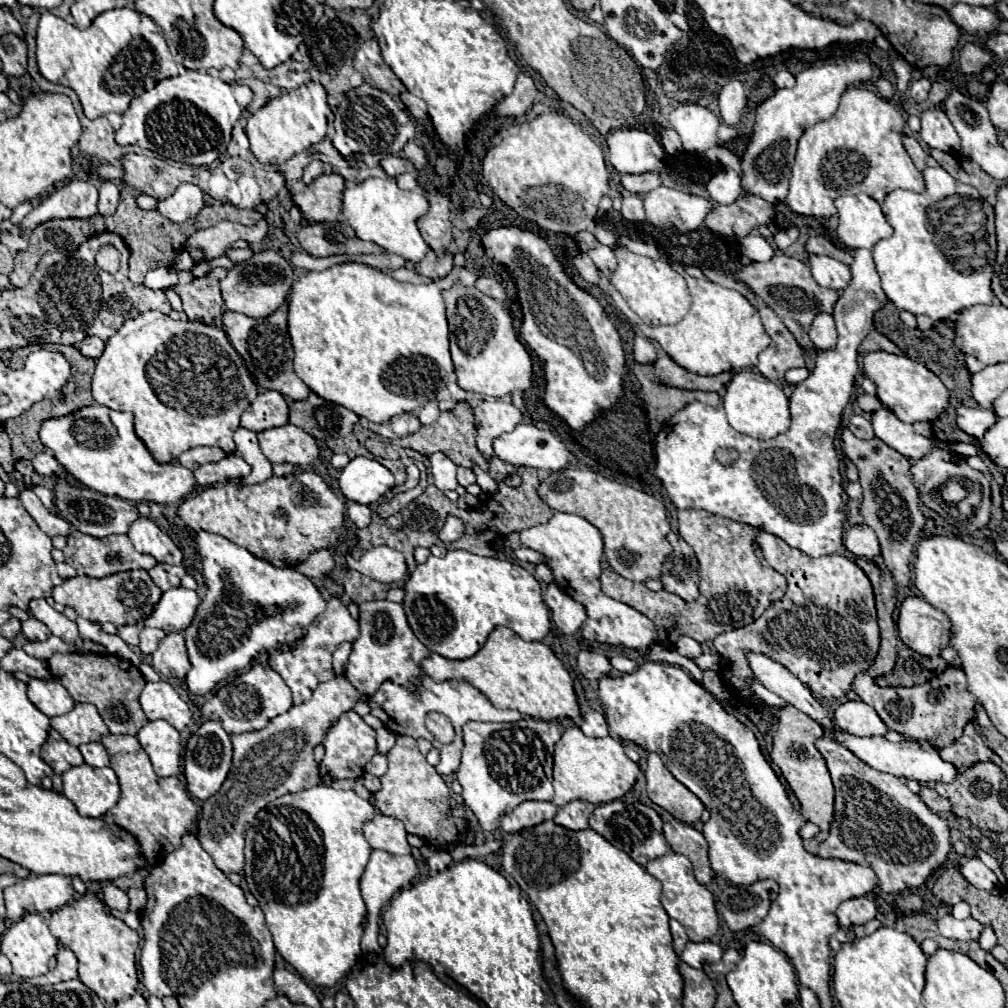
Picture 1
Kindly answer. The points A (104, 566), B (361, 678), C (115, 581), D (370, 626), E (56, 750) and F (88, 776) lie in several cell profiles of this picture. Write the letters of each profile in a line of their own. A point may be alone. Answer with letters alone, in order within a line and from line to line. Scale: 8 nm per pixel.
A
B D
C
E
F

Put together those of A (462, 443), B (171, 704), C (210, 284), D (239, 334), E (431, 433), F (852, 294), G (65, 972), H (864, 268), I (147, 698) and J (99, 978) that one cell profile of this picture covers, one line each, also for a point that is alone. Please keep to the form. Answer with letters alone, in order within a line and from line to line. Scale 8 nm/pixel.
A E
B I
C
D
F H
G
J

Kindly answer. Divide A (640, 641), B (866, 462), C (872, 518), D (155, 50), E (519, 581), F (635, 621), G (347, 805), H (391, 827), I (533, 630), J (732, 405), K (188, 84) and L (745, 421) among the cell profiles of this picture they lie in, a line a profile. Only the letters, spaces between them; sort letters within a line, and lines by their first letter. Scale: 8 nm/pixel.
A F
B C
D
E I
G
H
J L
K

